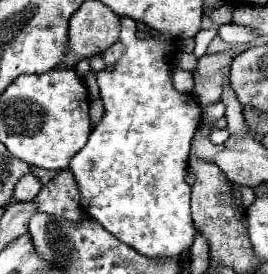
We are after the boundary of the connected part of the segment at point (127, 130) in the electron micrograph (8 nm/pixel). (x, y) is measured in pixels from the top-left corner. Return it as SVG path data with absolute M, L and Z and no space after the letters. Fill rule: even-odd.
M122 17L122 31L120 31L120 43L126 47L120 61L114 63L114 67L110 71L98 71L96 79L100 85L100 97L104 101L104 117L100 119L100 123L94 127L88 143L84 145L84 149L80 153L76 153L70 161L70 171L76 179L78 191L80 191L80 205L84 209L84 213L88 217L94 217L106 231L110 231L114 237L118 237L122 243L130 245L132 249L136 249L142 255L148 257L178 257L180 253L188 251L194 237L196 237L196 229L192 225L192 217L190 217L190 185L186 183L186 175L188 175L188 155L190 155L190 141L194 137L194 131L200 125L200 105L196 103L196 99L190 93L180 93L174 89L172 85L172 63L166 61L166 47L168 47L168 35L162 33L142 33L138 29L138 23L130 17Z

